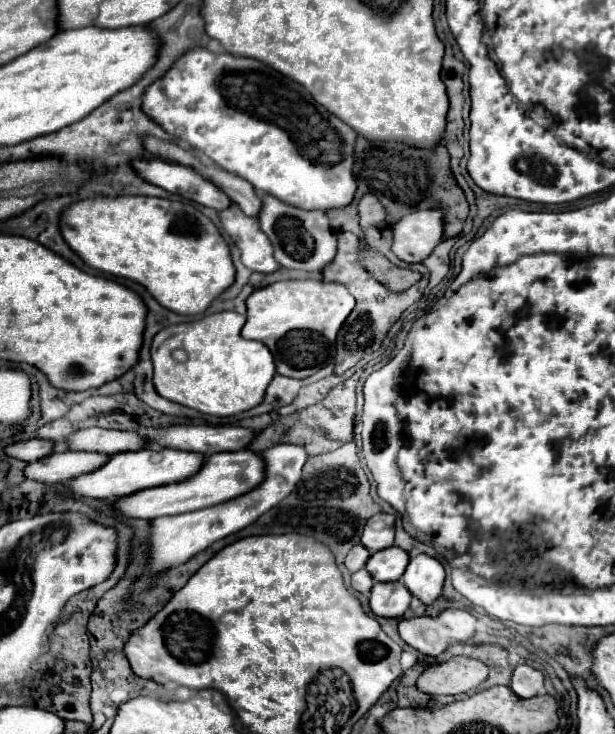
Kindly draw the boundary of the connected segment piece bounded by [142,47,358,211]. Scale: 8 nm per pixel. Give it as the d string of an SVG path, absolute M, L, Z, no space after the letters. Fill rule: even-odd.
M202 47L192 49L182 55L162 79L144 91L142 103L146 115L158 121L164 131L176 139L184 139L192 149L222 169L246 179L258 193L274 195L284 203L294 203L308 211L342 209L354 199L358 187L352 173L356 131L316 103L302 85L256 59L228 53L218 55Z

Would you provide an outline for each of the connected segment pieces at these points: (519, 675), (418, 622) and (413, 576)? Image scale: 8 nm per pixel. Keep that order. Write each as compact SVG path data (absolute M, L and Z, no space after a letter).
M518 665L512 673L510 689L518 697L534 697L544 689L544 677L540 671L536 671L528 665Z
M446 609L438 617L414 617L400 623L400 637L422 655L436 657L446 647L476 635L476 617L464 609Z
M420 553L414 559L410 559L410 565L402 575L402 583L424 605L432 605L442 595L444 577L446 577L446 571L440 565L440 561Z

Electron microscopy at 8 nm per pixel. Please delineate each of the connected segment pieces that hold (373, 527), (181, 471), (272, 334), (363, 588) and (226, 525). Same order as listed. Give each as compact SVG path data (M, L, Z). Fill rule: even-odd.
M386 513L374 515L364 527L362 545L370 553L392 547L394 545L394 515L386 515Z
M140 449L140 451L126 451L126 453L116 453L110 457L110 461L100 469L94 471L94 475L82 475L80 479L74 479L70 485L76 493L84 497L94 497L94 499L108 499L108 497L128 497L134 491L144 491L160 485L170 485L170 483L180 483L180 479L188 479L202 467L204 453L196 451L182 451L182 449Z
M296 279L278 281L268 287L256 289L246 299L246 307L248 313L242 337L262 341L272 351L276 371L280 375L304 379L314 375L306 373L306 369L334 363L336 335L354 309L354 297L340 283Z
M360 569L360 571L356 571L356 573L352 575L352 587L354 587L356 591L368 593L368 591L372 589L372 585L374 585L374 579L370 577L370 573L368 573L366 569Z
M282 443L282 445L274 445L268 451L264 451L262 457L266 461L266 479L264 479L266 483L262 483L254 491L250 491L242 497L230 499L222 505L214 505L210 509L200 509L200 511L192 511L192 513L184 513L184 515L172 515L172 517L158 517L152 521L152 533L150 533L150 545L152 547L150 547L150 571L148 571L148 575L156 577L160 571L164 571L168 567L186 563L192 555L206 549L214 541L248 527L260 515L270 511L270 507L276 507L282 499L286 499L292 493L292 489L300 481L302 465L308 457L304 447Z

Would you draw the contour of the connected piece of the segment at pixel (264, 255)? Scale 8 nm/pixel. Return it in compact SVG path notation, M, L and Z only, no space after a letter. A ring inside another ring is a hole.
M234 203L234 207L220 211L220 221L224 231L242 251L242 263L250 271L258 273L274 273L280 269L272 255L272 243L266 239L264 231L260 229L258 219L250 219L242 213L242 209Z

